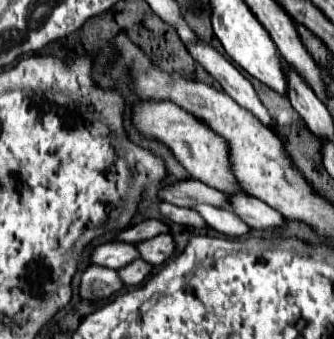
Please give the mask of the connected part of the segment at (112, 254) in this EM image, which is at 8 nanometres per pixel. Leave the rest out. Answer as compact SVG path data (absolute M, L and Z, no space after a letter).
M107 242L107 244L101 244L101 246L93 248L93 252L89 256L91 264L105 266L105 268L115 268L115 270L127 266L135 258L139 258L139 254L137 254L135 246L127 244L127 242Z

